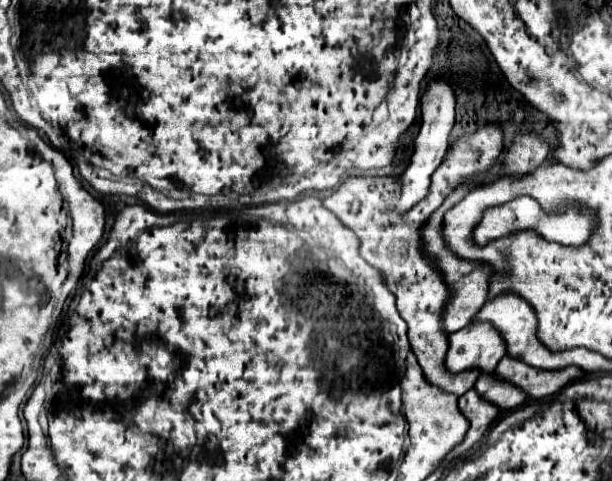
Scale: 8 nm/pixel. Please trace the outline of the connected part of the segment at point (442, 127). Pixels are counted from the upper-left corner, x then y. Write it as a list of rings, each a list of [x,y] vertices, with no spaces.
[[[436,80],[428,86],[428,90],[422,96],[422,126],[420,134],[414,142],[414,154],[410,158],[410,164],[406,172],[400,176],[400,196],[394,204],[398,214],[408,212],[412,206],[416,206],[420,200],[428,196],[430,190],[430,178],[436,172],[436,168],[442,164],[446,152],[448,152],[448,136],[454,126],[454,90],[446,86],[442,80]]]

